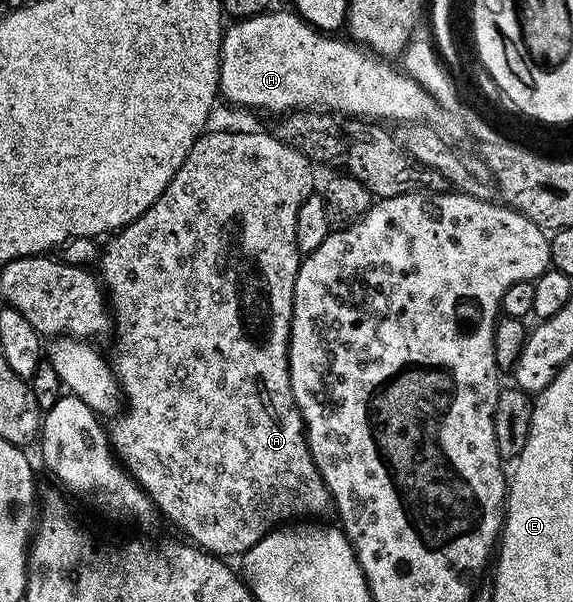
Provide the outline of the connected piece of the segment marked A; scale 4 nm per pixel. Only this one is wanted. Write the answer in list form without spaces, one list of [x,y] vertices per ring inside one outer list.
[[[211,131],[203,132],[198,138],[197,143],[192,147],[192,151],[188,151],[188,155],[184,159],[184,163],[180,163],[180,171],[176,171],[174,178],[168,183],[168,187],[164,187],[164,191],[160,195],[160,199],[156,199],[156,203],[152,203],[152,207],[148,211],[144,211],[144,215],[140,215],[131,225],[127,225],[125,229],[115,232],[109,238],[107,245],[103,244],[100,249],[100,256],[96,262],[97,272],[100,274],[100,280],[104,286],[104,292],[108,298],[108,305],[112,313],[112,329],[118,338],[114,341],[114,357],[112,356],[112,368],[115,377],[118,378],[121,396],[124,398],[124,408],[113,418],[114,422],[109,422],[108,436],[110,439],[110,447],[114,451],[115,458],[120,462],[123,469],[129,473],[130,477],[142,488],[142,492],[150,499],[151,506],[155,510],[158,509],[185,535],[197,548],[204,549],[208,553],[213,553],[223,559],[237,558],[239,555],[244,555],[251,547],[253,547],[261,537],[266,536],[271,529],[281,526],[283,523],[289,522],[291,519],[318,519],[321,513],[331,512],[332,502],[330,492],[324,483],[324,479],[320,475],[316,463],[310,454],[310,448],[306,442],[306,428],[302,422],[300,411],[296,407],[296,399],[292,395],[292,383],[290,382],[290,364],[288,363],[288,355],[290,354],[290,324],[292,323],[292,307],[294,306],[294,288],[296,287],[296,275],[300,264],[300,254],[296,247],[296,211],[300,207],[300,203],[304,203],[304,199],[312,196],[310,189],[314,185],[314,173],[312,163],[304,155],[300,155],[300,151],[296,151],[292,147],[288,147],[281,139],[275,137],[273,132],[266,133],[210,133]]]

